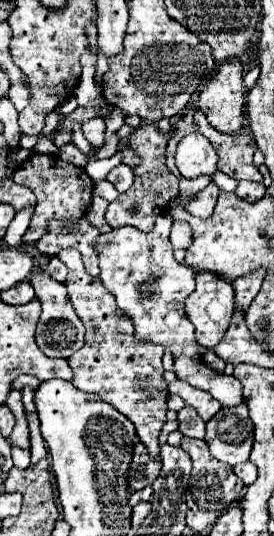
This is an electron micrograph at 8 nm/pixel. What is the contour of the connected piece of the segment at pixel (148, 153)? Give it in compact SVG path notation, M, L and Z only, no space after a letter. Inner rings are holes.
M141 124L133 130L133 134L129 136L127 144L131 150L135 150L137 156L141 156L141 164L133 168L133 174L135 174L135 182L131 186L129 192L125 192L119 202L121 206L119 208L107 208L105 212L105 218L109 222L111 228L121 228L121 226L135 226L143 232L151 232L153 230L153 224L155 224L155 218L165 214L169 210L169 202L173 198L179 196L179 184L177 184L177 176L173 176L167 166L165 166L165 146L169 142L171 134L161 134L157 124ZM131 206L137 206L139 212L129 212Z

